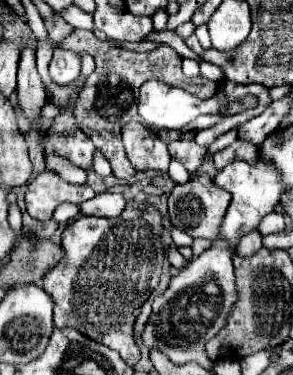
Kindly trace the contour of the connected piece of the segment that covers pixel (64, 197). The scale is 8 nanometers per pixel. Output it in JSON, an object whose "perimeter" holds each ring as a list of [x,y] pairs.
{"perimeter":[[[45,167],[43,171],[45,173],[39,173],[29,183],[27,193],[25,193],[27,213],[37,221],[49,221],[55,207],[61,203],[77,203],[79,205],[95,195],[93,189],[87,185],[79,187],[79,185],[65,183],[59,175],[53,175],[53,171],[49,167]]]}

